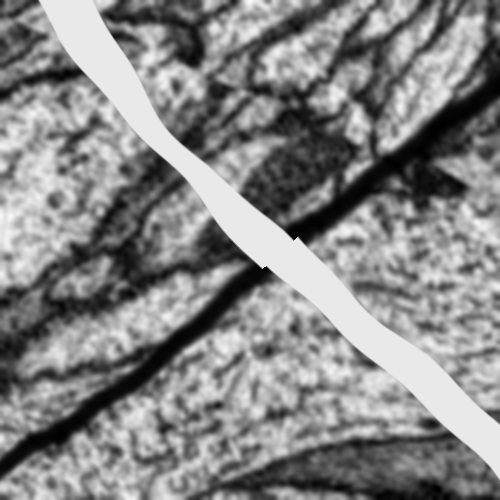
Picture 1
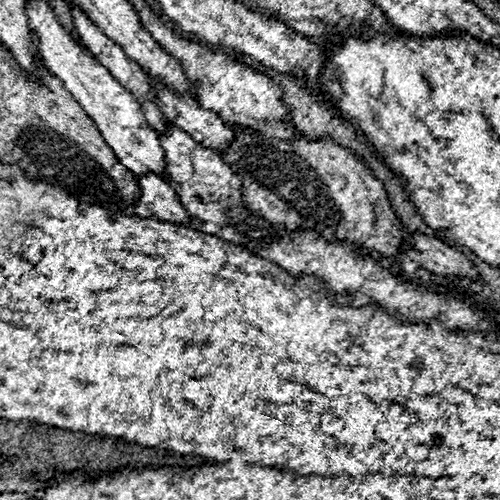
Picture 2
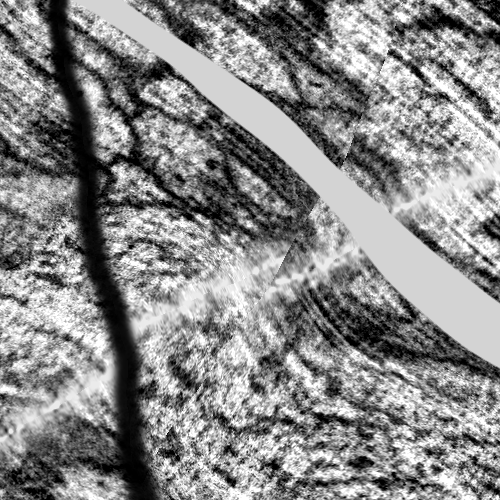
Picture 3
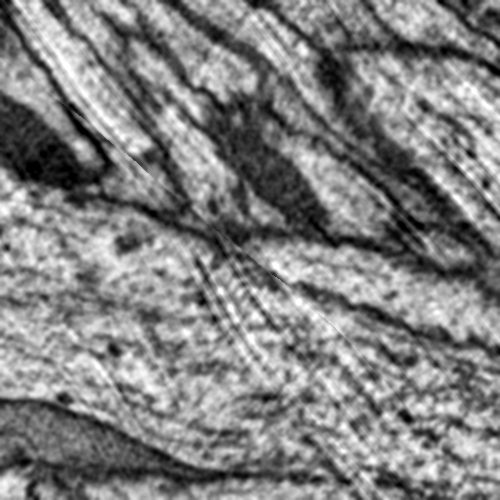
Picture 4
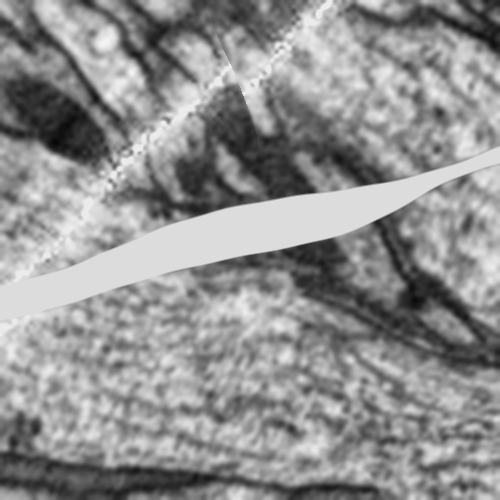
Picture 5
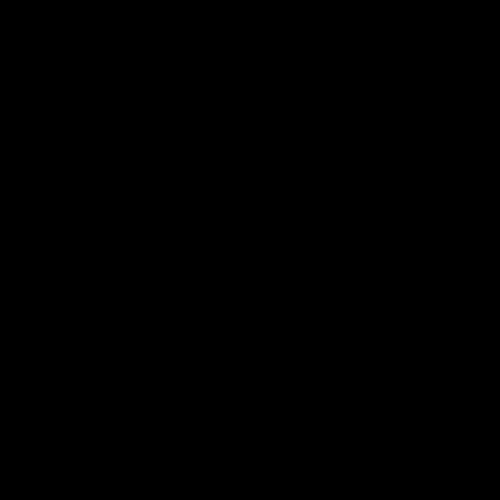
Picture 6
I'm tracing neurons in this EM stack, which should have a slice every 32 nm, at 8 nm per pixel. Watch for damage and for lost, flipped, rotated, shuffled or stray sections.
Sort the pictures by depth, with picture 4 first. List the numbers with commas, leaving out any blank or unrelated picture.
4, 1, 2, 3, 5

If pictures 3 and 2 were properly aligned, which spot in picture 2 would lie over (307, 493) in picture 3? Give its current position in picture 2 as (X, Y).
(403, 470)

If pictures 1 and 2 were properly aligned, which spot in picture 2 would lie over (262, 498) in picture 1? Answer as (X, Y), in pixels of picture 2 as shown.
(180, 481)

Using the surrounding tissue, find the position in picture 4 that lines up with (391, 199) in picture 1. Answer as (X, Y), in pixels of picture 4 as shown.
(123, 212)

